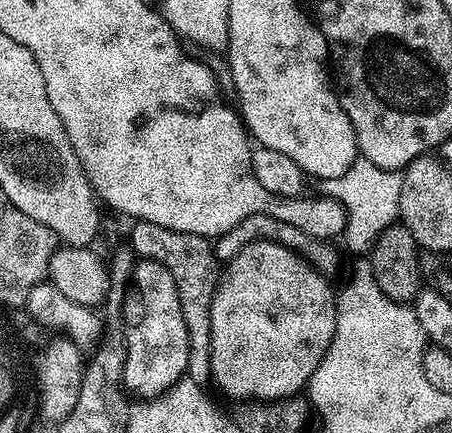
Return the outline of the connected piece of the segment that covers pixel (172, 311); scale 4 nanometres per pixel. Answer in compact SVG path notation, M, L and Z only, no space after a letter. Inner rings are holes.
M139 261L131 269L128 282L129 285L134 285L134 290L125 291L122 306L127 352L123 372L125 389L131 395L133 393L142 395L140 396L142 398L157 397L182 381L190 364L190 341L188 328L184 324L184 312L180 312L180 292L176 292L176 280L172 280L172 272L168 272L168 268L164 268L162 262Z

